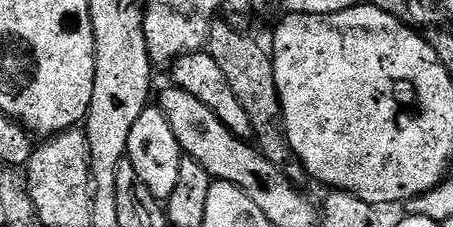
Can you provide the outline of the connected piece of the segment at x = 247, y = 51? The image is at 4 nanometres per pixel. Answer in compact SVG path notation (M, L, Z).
M223 20L213 22L206 53L218 63L218 68L222 68L227 82L230 83L230 88L234 91L234 96L238 96L242 109L246 111L246 116L250 116L256 149L262 152L262 156L266 156L266 160L281 167L284 175L291 182L303 183L306 178L304 165L296 159L296 154L290 146L290 140L284 134L272 55L265 47L263 50L250 35L244 33L248 32L230 25L229 22Z

